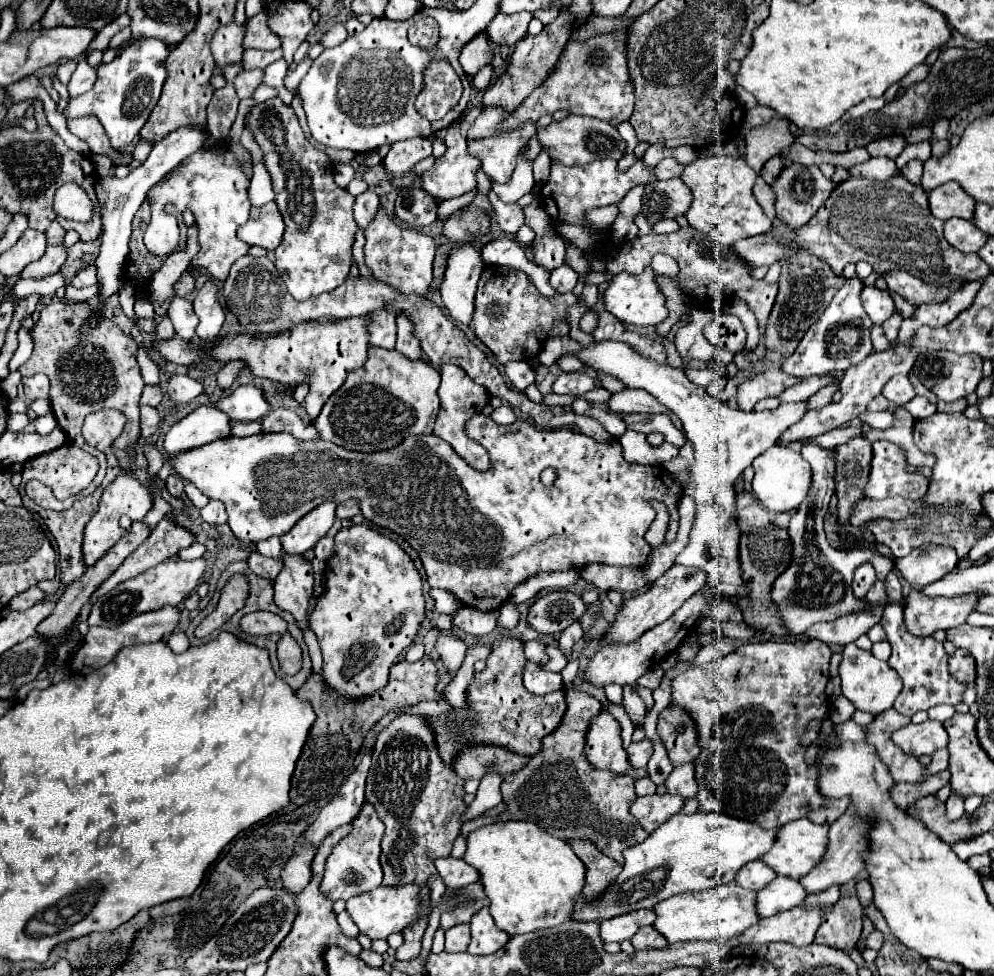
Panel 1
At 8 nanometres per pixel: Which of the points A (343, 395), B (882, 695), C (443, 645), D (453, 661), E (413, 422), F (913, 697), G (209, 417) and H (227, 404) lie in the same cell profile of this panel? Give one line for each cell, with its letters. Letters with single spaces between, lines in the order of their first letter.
A E
B
C D
F
G
H

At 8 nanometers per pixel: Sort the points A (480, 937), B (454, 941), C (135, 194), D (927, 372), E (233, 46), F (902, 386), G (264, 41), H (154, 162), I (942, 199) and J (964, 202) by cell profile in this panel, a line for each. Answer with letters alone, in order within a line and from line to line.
A
B
C H
D
E
F
G
I J

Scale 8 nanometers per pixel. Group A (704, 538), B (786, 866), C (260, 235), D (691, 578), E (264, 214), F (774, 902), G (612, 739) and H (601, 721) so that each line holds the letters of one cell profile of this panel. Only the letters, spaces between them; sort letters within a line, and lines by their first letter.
A
B
C E
D
F
G H

